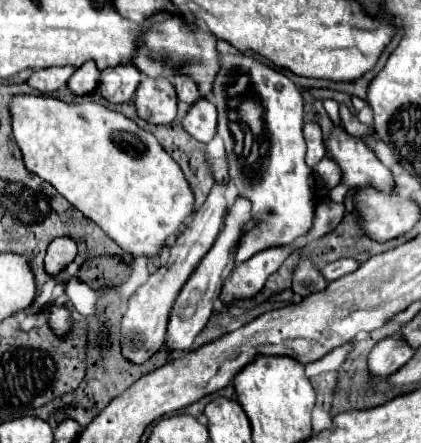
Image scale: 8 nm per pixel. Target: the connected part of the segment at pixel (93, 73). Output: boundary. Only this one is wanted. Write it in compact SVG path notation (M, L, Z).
M84 62L84 66L80 66L68 80L68 88L76 96L86 96L98 88L98 80L100 80L100 70L96 68L96 62Z

